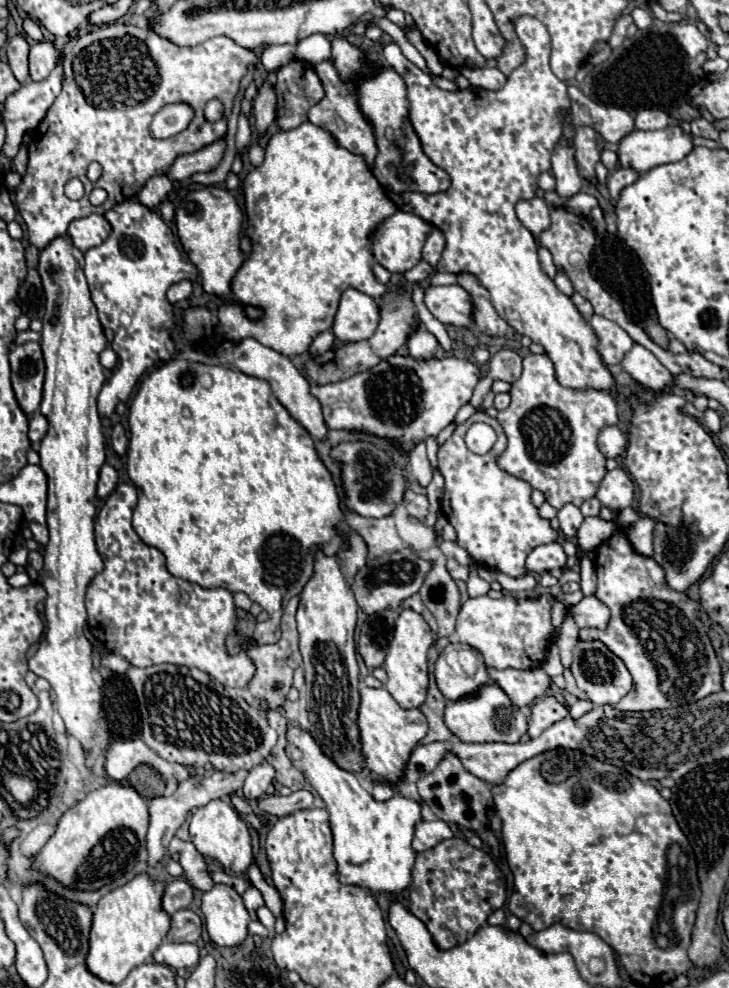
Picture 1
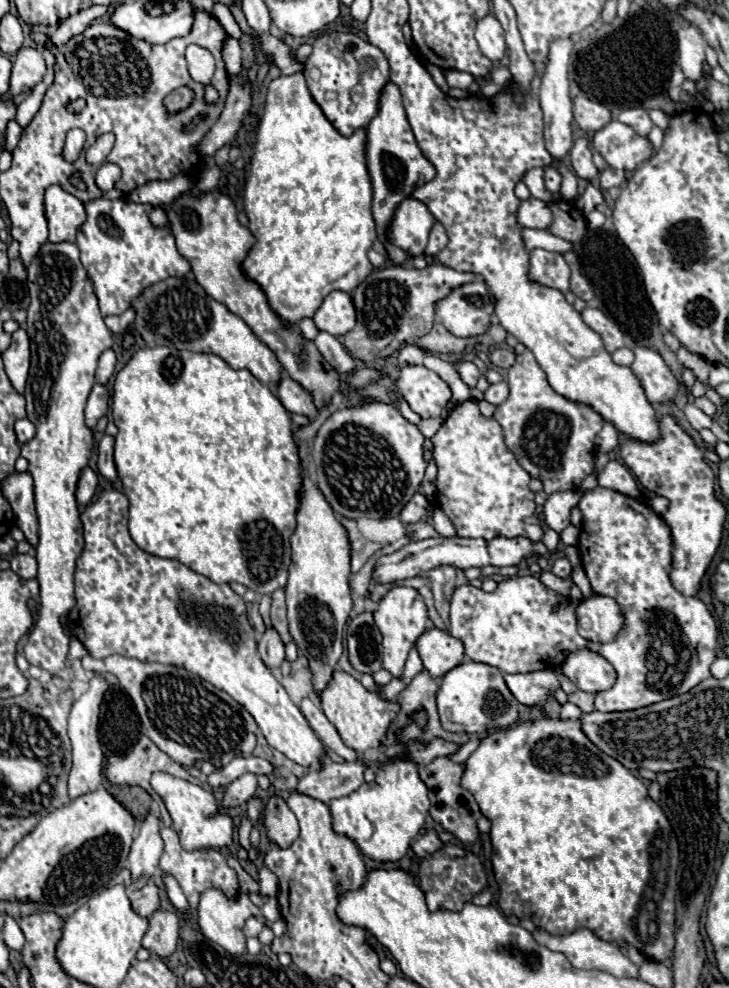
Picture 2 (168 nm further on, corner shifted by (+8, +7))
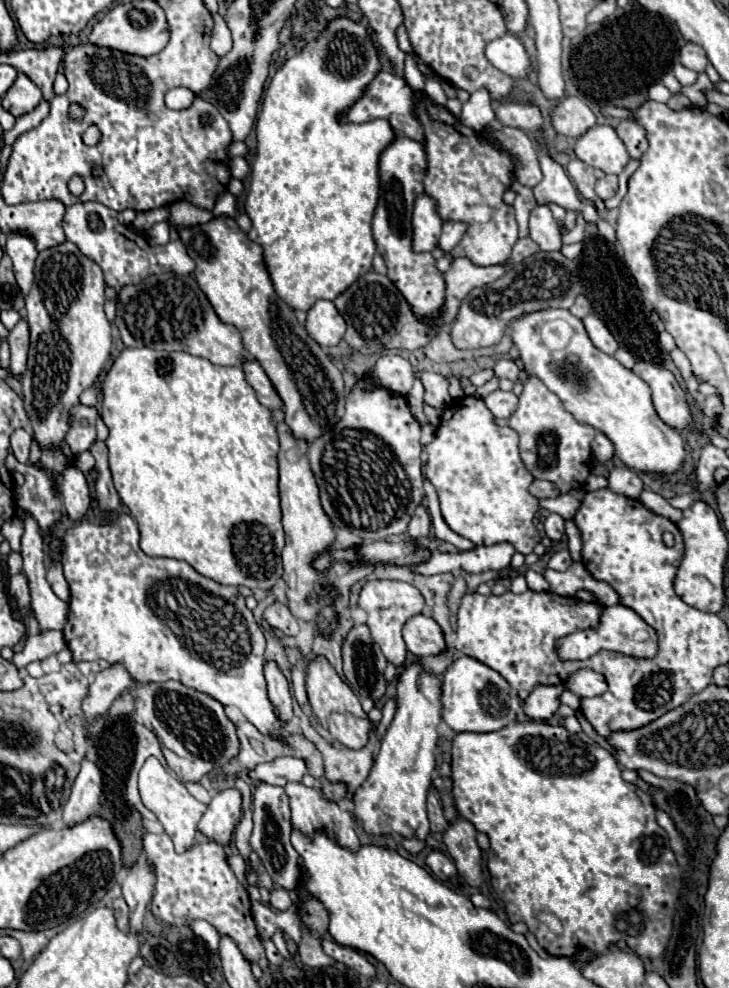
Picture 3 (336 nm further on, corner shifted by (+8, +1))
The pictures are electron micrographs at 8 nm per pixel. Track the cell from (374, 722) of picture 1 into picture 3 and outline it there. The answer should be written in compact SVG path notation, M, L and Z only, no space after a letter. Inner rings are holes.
M318 657L308 665L306 691L308 691L308 699L310 699L314 715L318 717L320 725L326 727L326 731L330 733L334 741L342 743L348 749L362 749L368 743L368 737L372 733L372 723L368 715L364 713L354 691L336 675L334 667L326 659Z

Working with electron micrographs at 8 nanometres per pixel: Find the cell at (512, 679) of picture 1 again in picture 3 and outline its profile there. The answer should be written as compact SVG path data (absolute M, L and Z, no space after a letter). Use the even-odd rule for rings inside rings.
M536 685L532 693L522 699L522 709L530 719L544 721L550 719L558 705L560 705L560 693L564 691L564 685Z

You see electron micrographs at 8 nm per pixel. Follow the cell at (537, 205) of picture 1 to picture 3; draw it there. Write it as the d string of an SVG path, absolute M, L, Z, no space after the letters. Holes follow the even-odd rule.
M536 205L530 213L530 239L536 241L542 251L558 251L562 245L560 229L546 205Z

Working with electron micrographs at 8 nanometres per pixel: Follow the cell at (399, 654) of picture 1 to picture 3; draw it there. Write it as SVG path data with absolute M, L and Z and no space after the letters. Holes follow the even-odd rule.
M368 581L360 591L358 605L368 613L366 625L370 627L370 633L374 641L380 645L384 657L394 667L404 667L408 651L406 651L404 637L402 637L402 627L410 617L422 613L424 609L422 593L416 587L412 587L410 583L402 583L402 581Z

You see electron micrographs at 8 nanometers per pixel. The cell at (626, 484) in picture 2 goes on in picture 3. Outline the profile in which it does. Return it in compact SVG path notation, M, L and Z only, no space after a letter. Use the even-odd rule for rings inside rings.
M614 467L608 475L608 487L614 493L630 497L630 499L638 499L640 493L642 493L640 477L628 467Z

